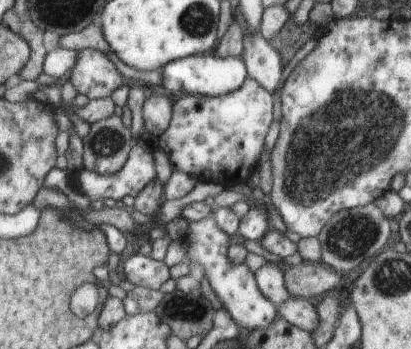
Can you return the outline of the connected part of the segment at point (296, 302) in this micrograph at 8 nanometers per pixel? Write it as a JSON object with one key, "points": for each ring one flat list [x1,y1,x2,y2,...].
{"points":[[290,296,278,309,278,315,291,325,300,327,313,333,319,325,319,316,316,307,307,299]]}

